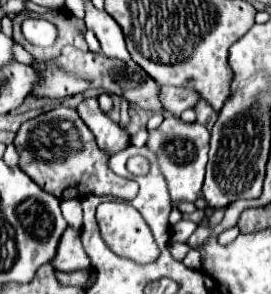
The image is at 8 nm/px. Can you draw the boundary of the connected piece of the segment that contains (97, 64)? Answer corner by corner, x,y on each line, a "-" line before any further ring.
65,47
61,57
55,59
55,63
35,63
37,71
43,71
43,83
35,87
33,93
51,97
51,99
63,99
67,95
77,95
87,89
105,89
107,93
123,95
131,103
137,103
141,109
151,109
151,111
161,111
161,99
159,99
159,85
133,61
125,63
119,59
109,59
101,53
83,53
75,47

